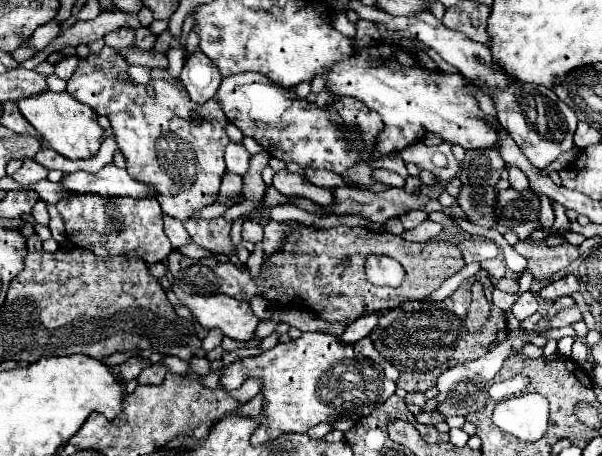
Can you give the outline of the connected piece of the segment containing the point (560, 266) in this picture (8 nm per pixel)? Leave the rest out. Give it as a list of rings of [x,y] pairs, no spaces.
[[[525,239],[525,241],[517,241],[513,245],[513,249],[529,261],[527,271],[537,281],[549,279],[551,275],[567,269],[581,255],[579,247],[567,243],[567,239],[557,247],[549,247],[545,243],[545,239],[541,239],[541,241]]]

